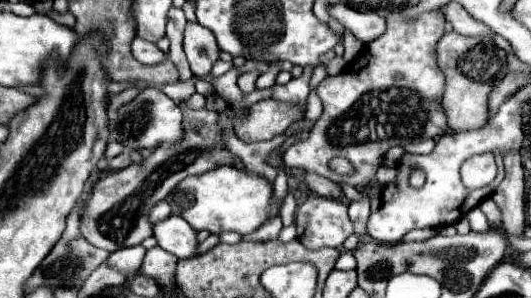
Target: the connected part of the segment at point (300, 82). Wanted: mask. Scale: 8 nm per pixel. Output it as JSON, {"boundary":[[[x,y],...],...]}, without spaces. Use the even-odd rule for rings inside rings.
{"boundary":[[[305,70],[305,74],[301,78],[293,78],[289,84],[281,86],[281,84],[273,84],[273,96],[279,102],[287,102],[287,104],[295,104],[295,106],[305,106],[307,104],[307,96],[309,96],[309,76],[311,70]]]}

